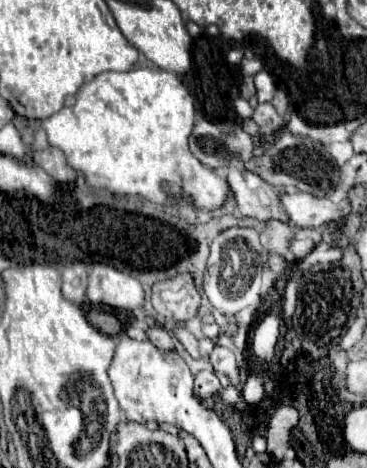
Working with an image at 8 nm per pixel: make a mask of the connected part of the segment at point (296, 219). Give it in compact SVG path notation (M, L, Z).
M281 193L279 199L297 229L319 227L329 221L339 221L339 225L343 225L341 219L351 209L347 199L335 205L331 199L317 199L309 193Z

